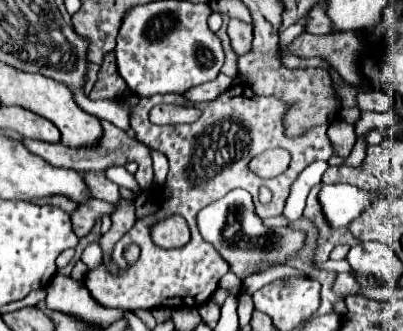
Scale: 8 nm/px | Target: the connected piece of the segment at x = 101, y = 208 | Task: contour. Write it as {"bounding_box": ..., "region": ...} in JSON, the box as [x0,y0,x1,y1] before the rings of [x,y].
{"bounding_box":[70,199,115,238],"region":[[[91,199],[89,203],[79,205],[70,215],[74,233],[79,238],[85,237],[92,230],[97,219],[101,219],[103,215],[111,215],[113,211],[115,207],[111,203],[99,199]]]}

